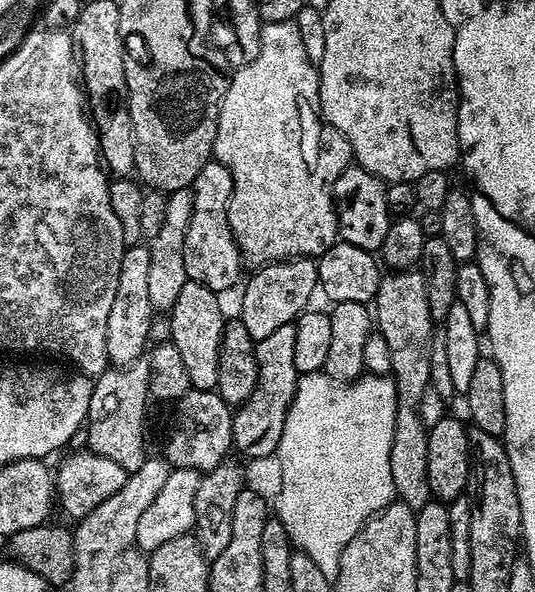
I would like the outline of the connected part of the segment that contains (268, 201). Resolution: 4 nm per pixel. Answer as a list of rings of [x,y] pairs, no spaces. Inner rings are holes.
[[[297,22],[263,23],[260,33],[260,53],[256,53],[256,61],[237,68],[230,76],[230,84],[218,106],[218,128],[214,142],[213,158],[232,173],[232,197],[228,205],[228,225],[234,234],[234,240],[247,264],[265,265],[281,263],[284,259],[301,259],[303,257],[321,257],[333,243],[339,242],[338,215],[334,212],[334,186],[336,177],[351,166],[352,156],[348,141],[337,131],[326,126],[322,112],[318,110],[318,68],[308,61],[308,53],[304,50],[304,41],[300,38]]]

